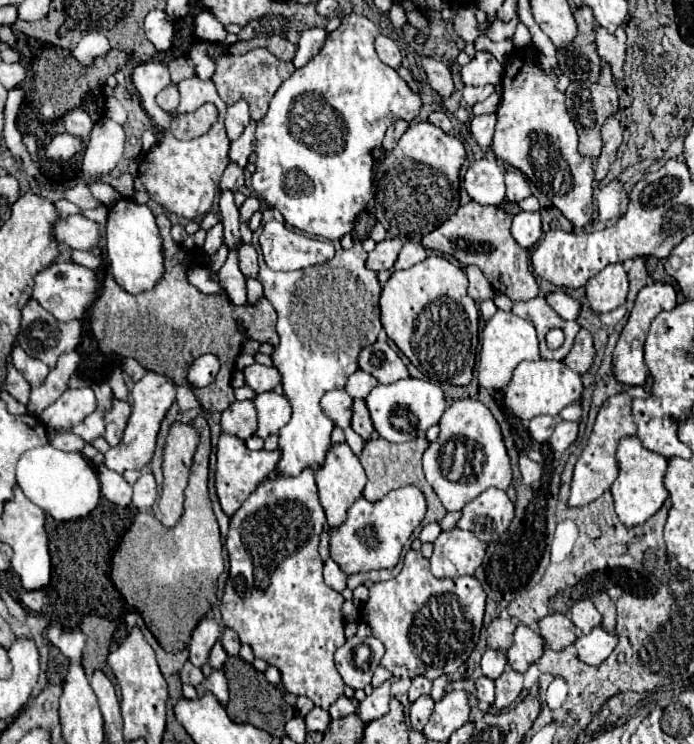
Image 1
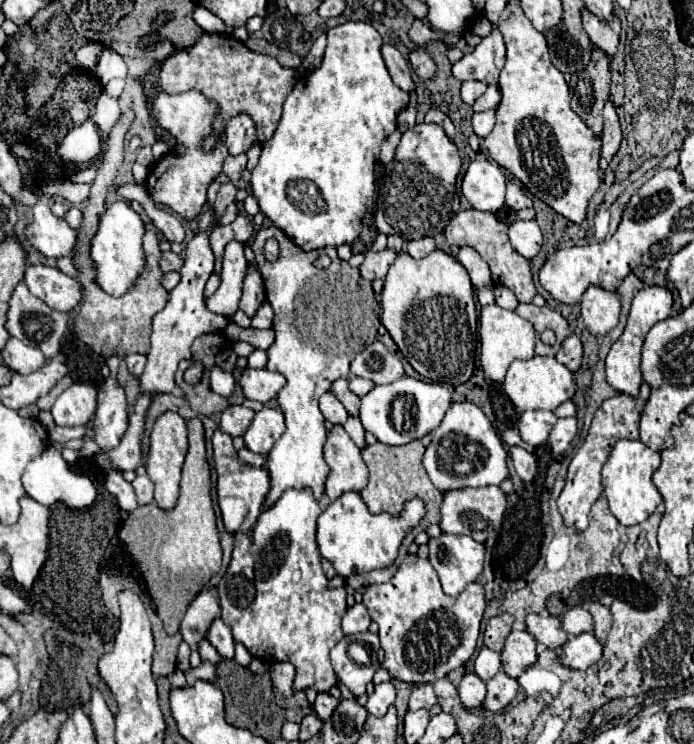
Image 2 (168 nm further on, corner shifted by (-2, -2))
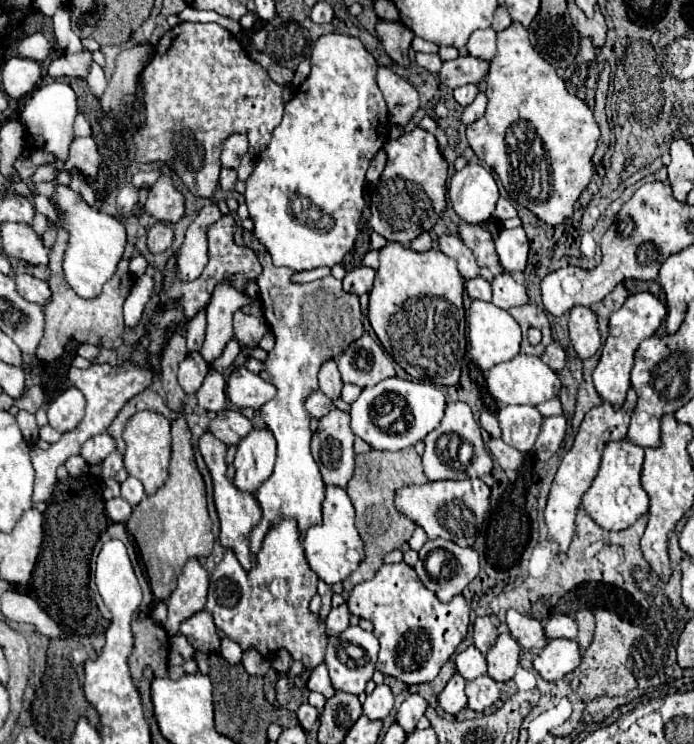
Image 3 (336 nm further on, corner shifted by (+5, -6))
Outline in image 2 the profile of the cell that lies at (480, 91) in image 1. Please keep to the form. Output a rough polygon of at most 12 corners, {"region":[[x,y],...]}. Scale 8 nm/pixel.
{"region":[[480,81],[462,83],[462,101],[472,105],[484,91]]}

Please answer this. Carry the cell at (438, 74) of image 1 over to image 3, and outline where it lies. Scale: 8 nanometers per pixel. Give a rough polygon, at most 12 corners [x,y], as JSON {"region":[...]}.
{"region":[[379,21],[377,37],[385,53],[407,67],[413,31],[401,23]]}

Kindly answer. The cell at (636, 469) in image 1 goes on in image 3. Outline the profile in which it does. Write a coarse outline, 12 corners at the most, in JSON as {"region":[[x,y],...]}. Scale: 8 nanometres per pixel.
{"region":[[611,441],[585,513],[621,531],[647,513],[643,447]]}

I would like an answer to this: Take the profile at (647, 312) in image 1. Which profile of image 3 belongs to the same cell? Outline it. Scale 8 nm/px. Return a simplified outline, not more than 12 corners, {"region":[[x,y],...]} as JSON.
{"region":[[651,293],[611,313],[593,383],[621,409],[633,355],[667,317]]}

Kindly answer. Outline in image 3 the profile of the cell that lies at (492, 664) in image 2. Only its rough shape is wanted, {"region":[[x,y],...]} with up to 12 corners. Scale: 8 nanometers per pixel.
{"region":[[475,645],[455,657],[457,673],[471,681],[487,673],[485,655]]}

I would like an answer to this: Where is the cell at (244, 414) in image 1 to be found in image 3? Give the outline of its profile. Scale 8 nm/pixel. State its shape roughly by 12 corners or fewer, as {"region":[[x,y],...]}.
{"region":[[223,409],[209,431],[225,445],[237,445],[253,429],[237,409]]}

